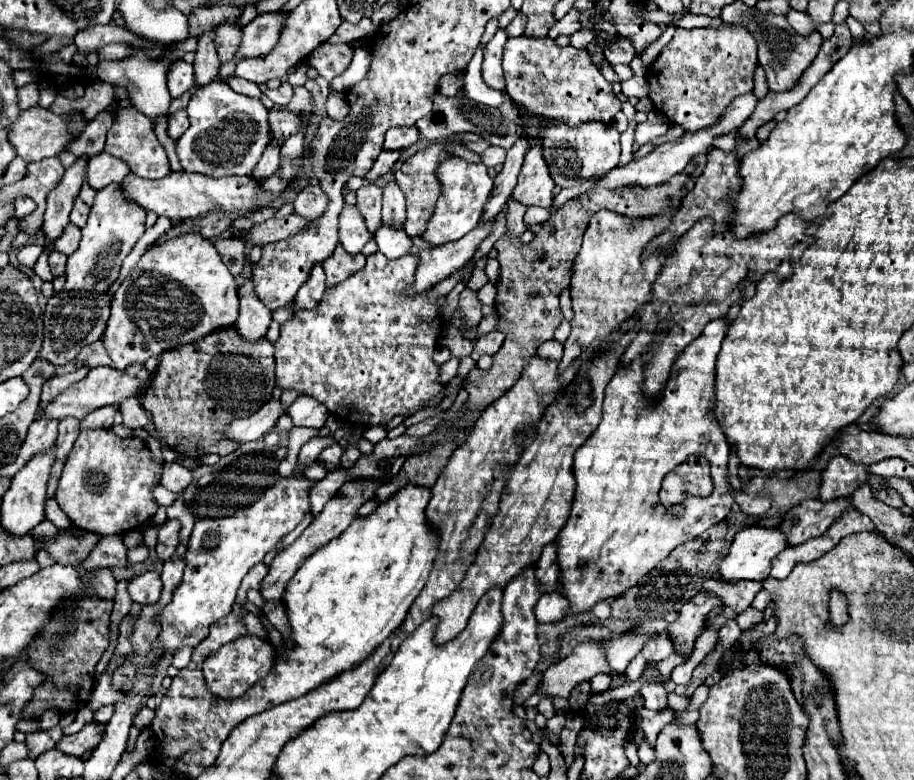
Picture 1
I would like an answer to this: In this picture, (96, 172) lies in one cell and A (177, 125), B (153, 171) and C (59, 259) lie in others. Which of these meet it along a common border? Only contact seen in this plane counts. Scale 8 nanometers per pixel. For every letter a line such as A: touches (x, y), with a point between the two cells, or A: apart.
A: apart
B: touches (120, 158)
C: apart

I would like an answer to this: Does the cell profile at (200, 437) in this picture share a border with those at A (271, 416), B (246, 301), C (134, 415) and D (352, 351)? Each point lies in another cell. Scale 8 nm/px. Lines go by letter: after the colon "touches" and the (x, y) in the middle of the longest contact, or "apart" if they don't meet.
A: touches (240, 417)
B: touches (245, 338)
C: touches (144, 409)
D: touches (274, 364)

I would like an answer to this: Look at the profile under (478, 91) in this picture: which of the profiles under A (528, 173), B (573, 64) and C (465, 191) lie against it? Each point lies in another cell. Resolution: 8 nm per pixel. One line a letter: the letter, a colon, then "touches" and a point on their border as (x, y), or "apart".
A: apart
B: touches (507, 95)
C: apart

